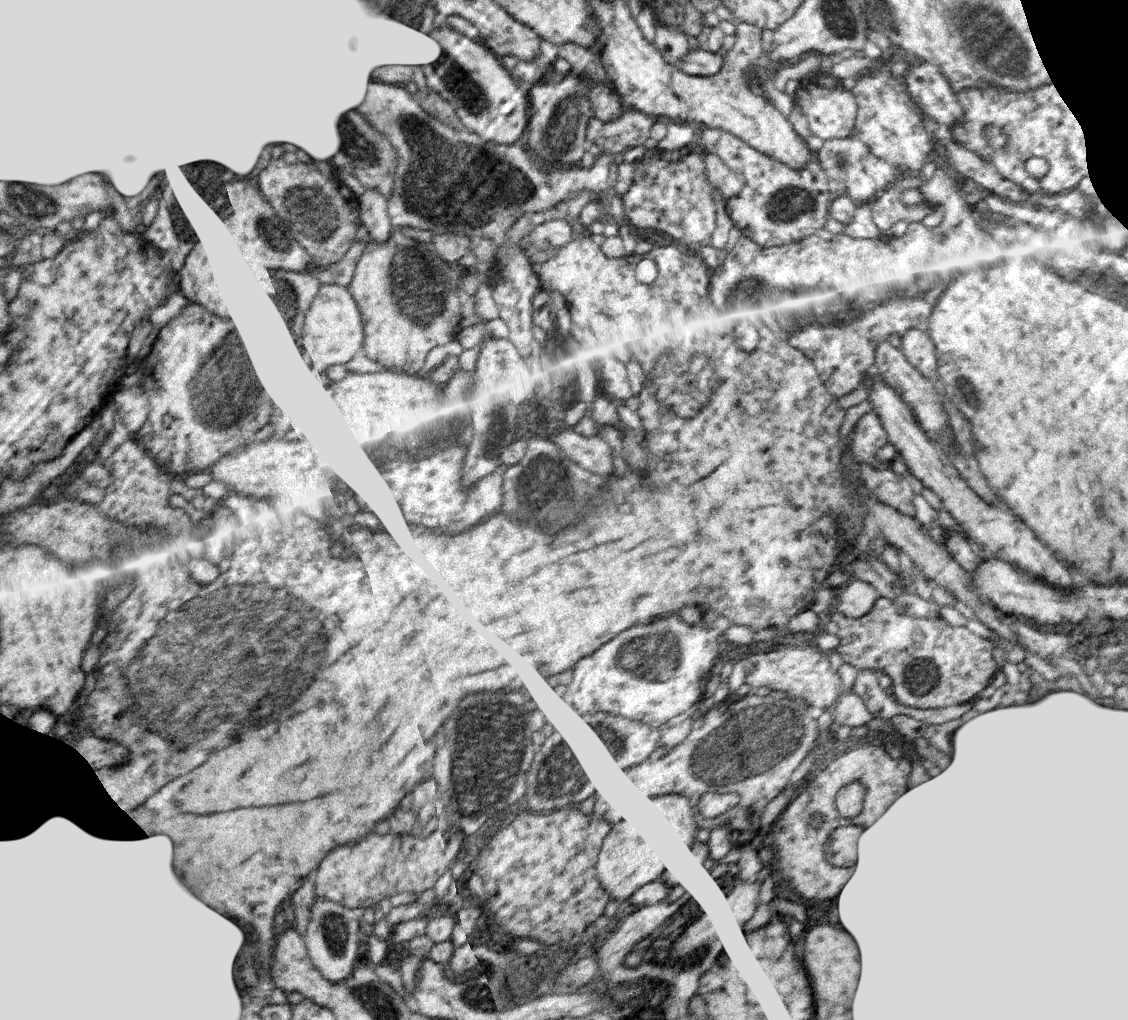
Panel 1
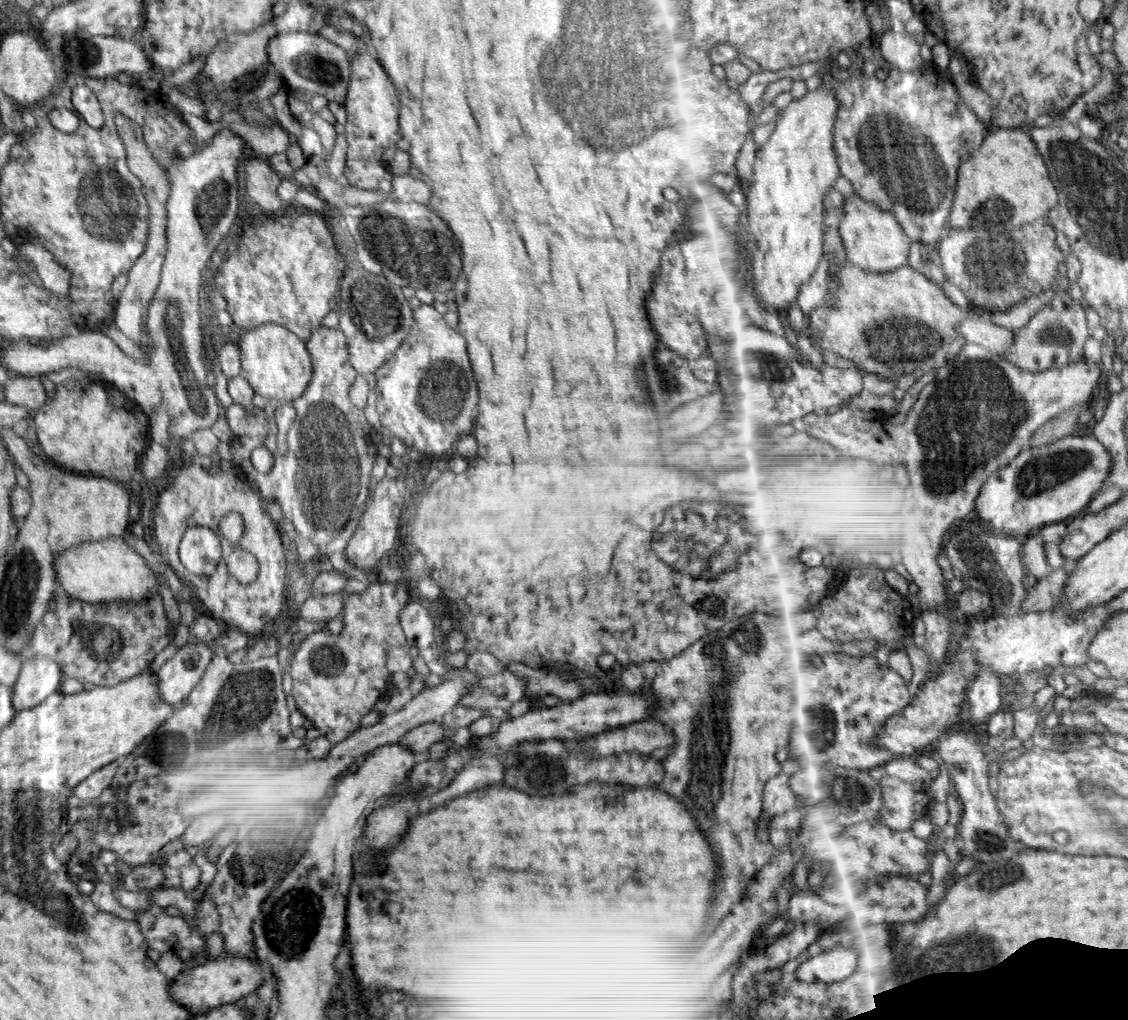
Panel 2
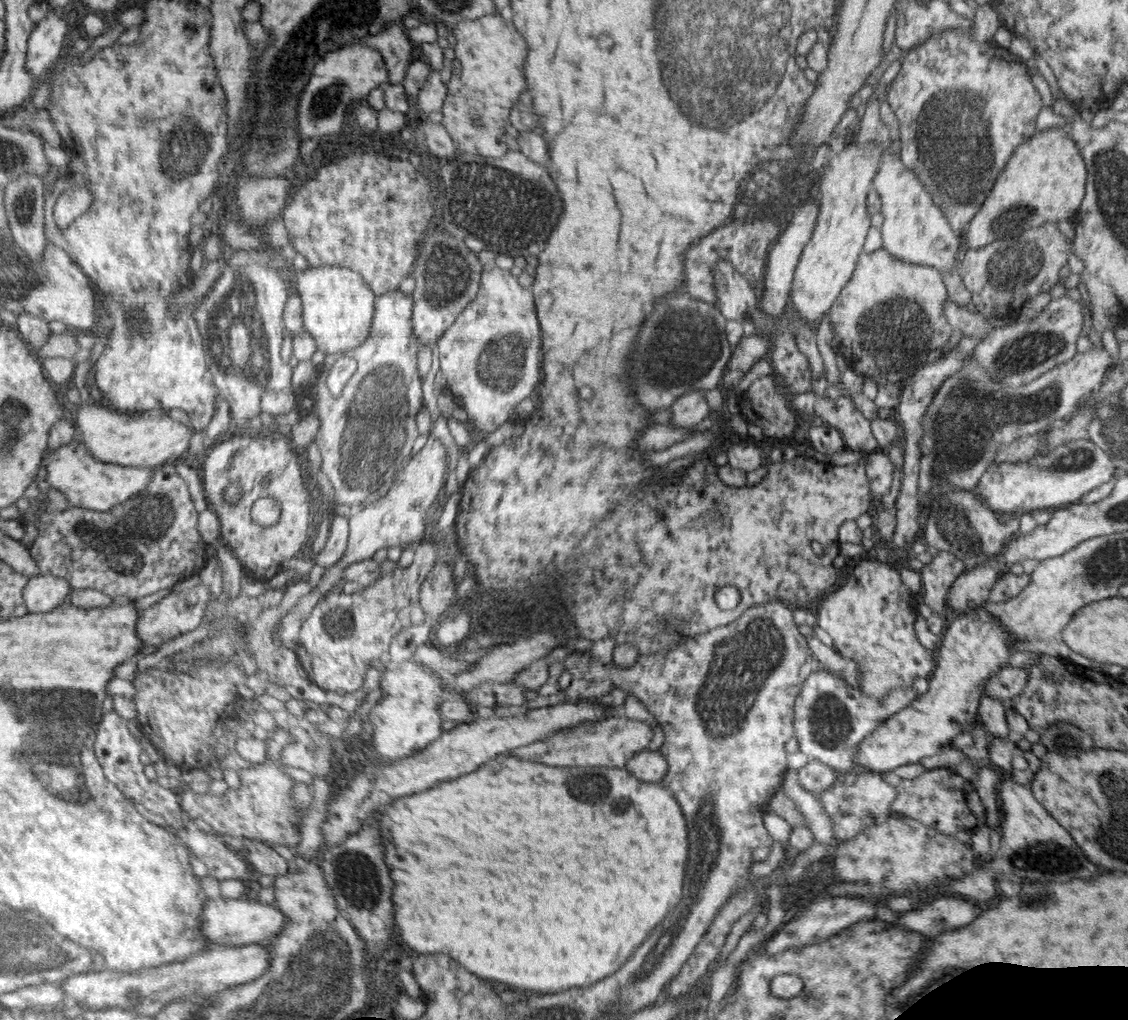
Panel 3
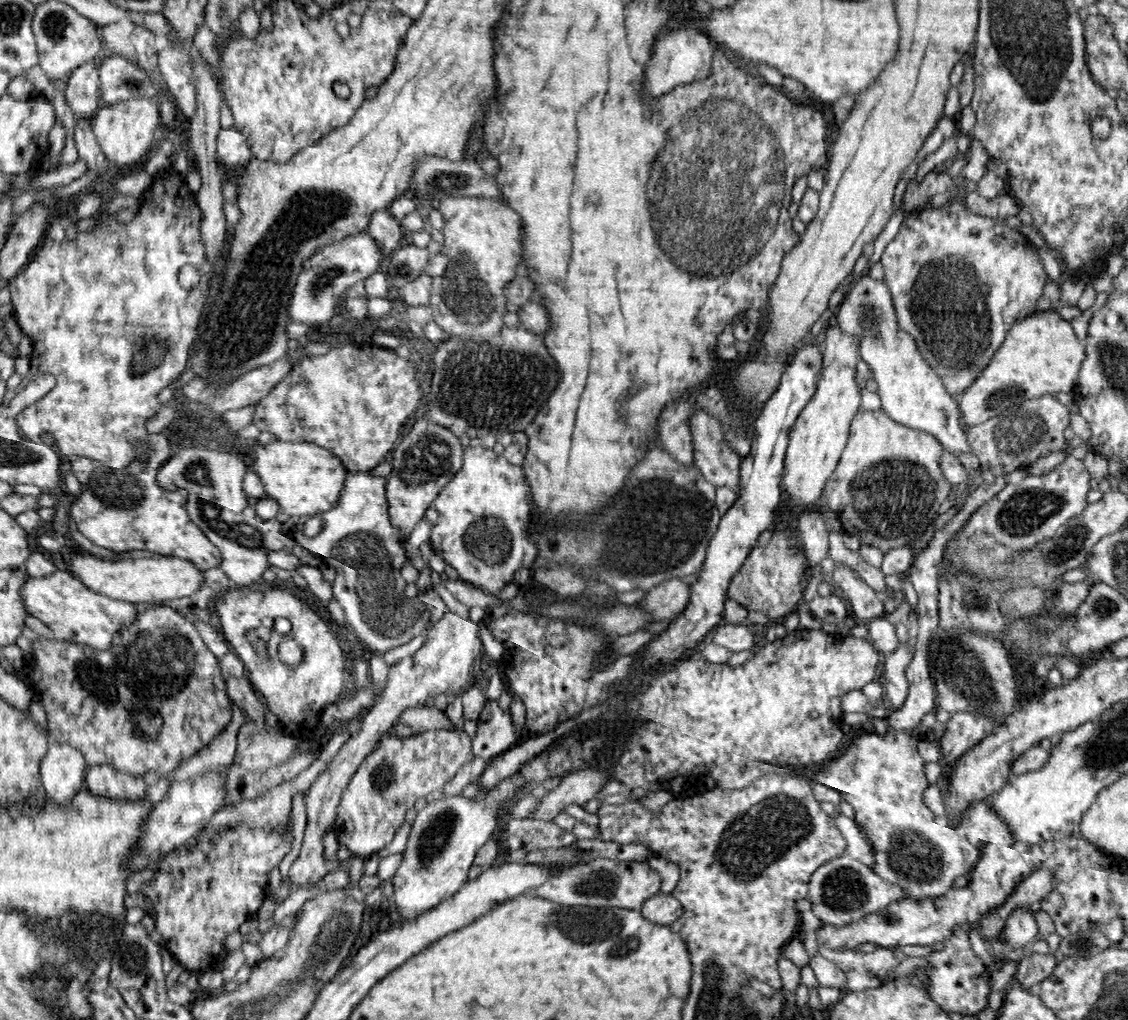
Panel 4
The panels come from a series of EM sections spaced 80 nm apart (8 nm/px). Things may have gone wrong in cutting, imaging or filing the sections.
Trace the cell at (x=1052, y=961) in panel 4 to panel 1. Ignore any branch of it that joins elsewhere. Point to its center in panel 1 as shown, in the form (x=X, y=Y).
(x=638, y=70)

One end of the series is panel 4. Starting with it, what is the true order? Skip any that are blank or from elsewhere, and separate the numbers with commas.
4, 3, 1, 2

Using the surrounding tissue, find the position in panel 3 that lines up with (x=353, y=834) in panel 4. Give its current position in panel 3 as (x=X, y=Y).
(x=315, y=669)

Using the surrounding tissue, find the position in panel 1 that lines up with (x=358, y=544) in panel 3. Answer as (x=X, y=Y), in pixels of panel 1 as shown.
(x=845, y=691)

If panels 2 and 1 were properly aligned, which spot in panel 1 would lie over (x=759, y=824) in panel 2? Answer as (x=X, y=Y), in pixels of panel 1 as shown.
(x=893, y=238)

